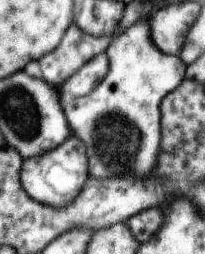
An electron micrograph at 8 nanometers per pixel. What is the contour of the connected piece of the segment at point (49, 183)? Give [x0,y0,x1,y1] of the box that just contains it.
[21,131,90,208]

